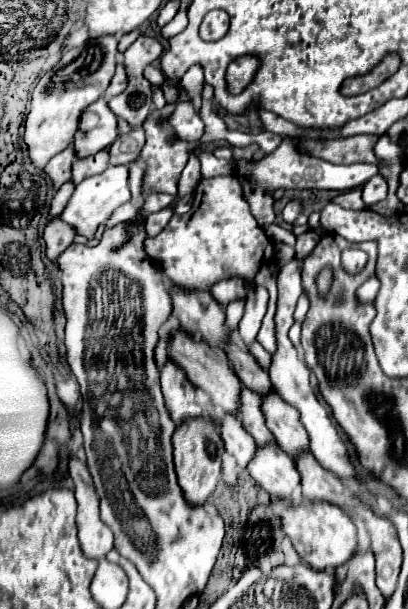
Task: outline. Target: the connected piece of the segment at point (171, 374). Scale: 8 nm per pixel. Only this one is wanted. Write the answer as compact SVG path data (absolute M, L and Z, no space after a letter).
M170 358L160 368L160 380L162 380L162 394L166 400L166 408L170 412L170 418L174 422L184 422L186 418L198 418L202 414L202 408L194 400L194 384L186 378L184 370L176 366Z

